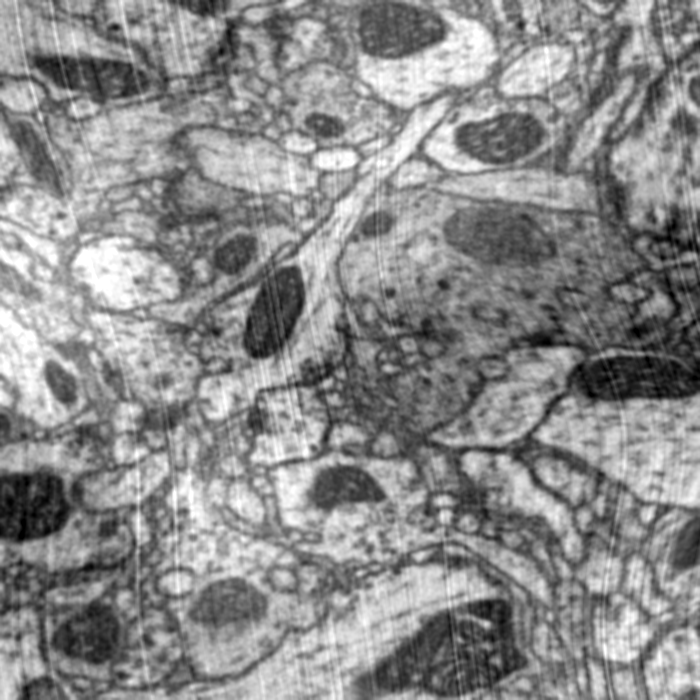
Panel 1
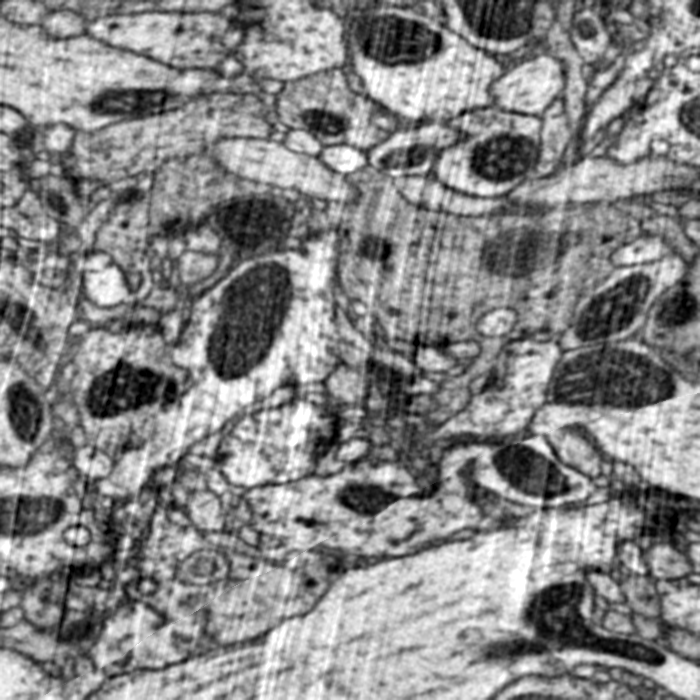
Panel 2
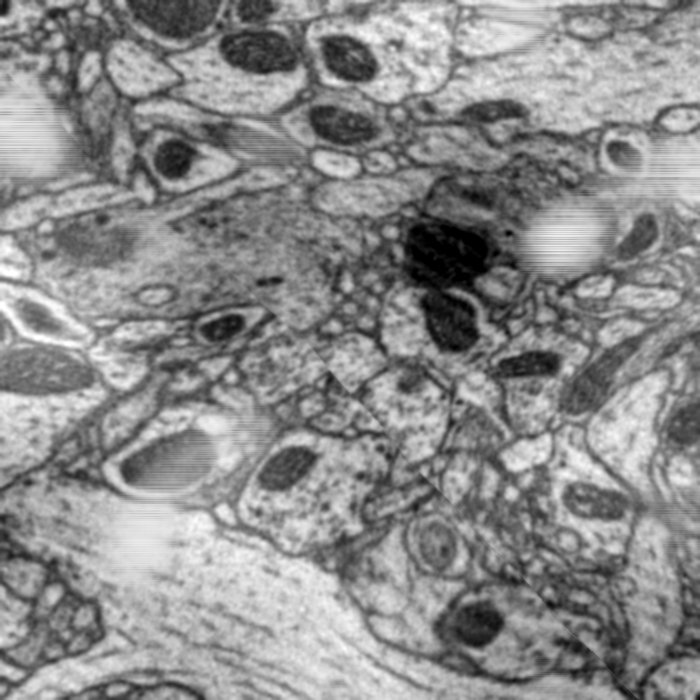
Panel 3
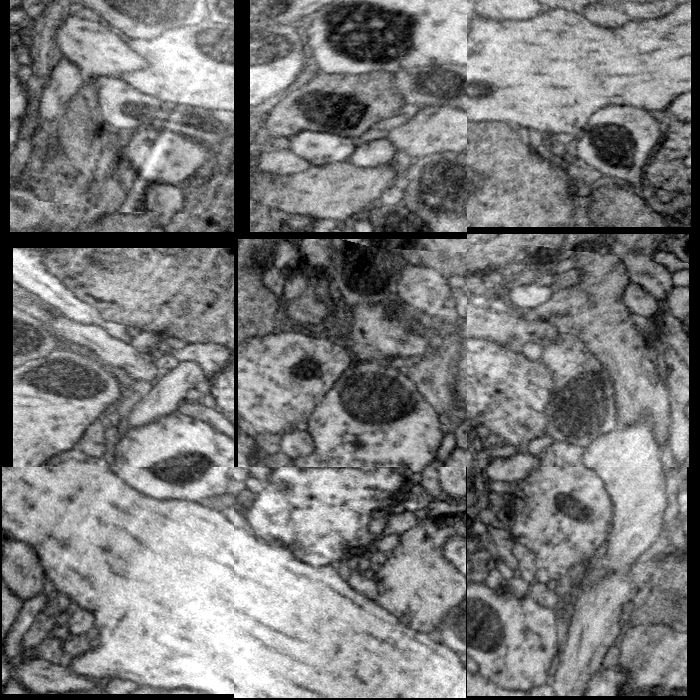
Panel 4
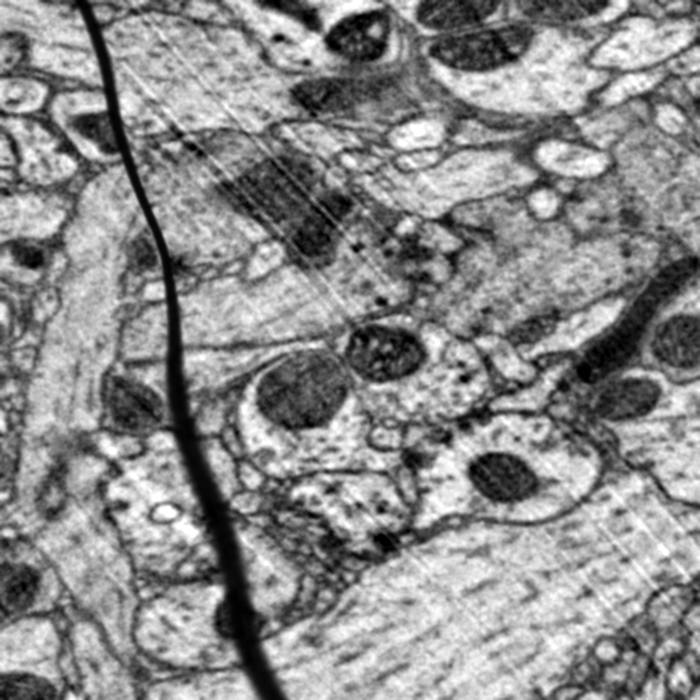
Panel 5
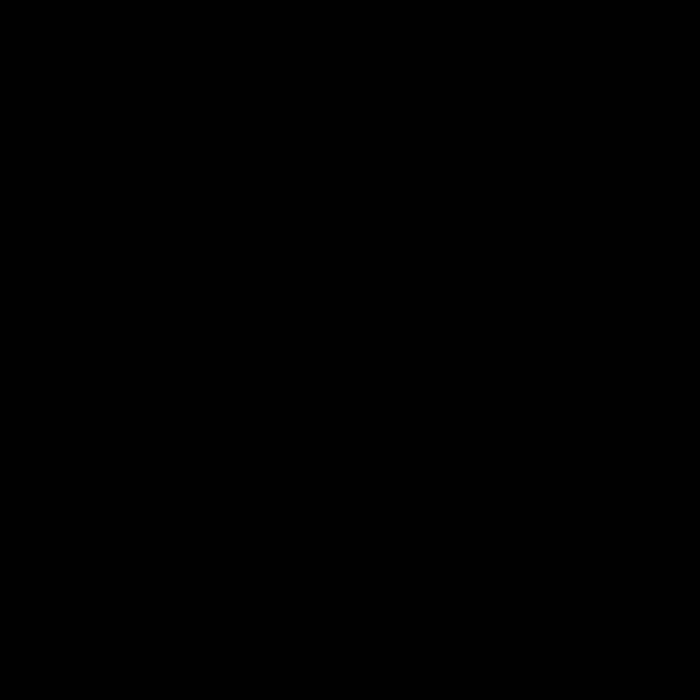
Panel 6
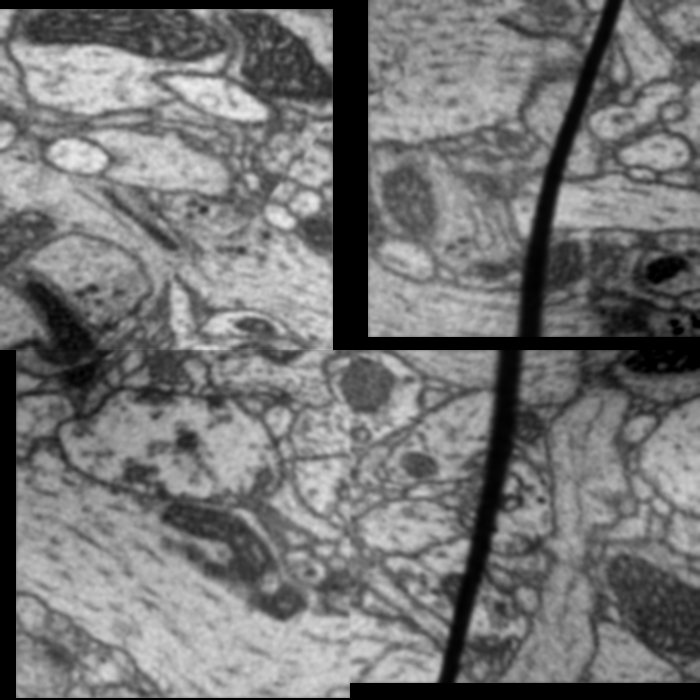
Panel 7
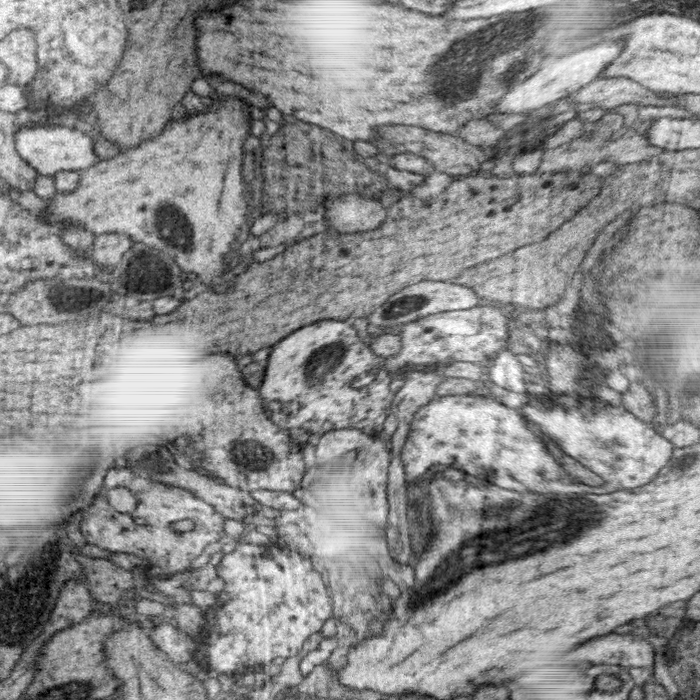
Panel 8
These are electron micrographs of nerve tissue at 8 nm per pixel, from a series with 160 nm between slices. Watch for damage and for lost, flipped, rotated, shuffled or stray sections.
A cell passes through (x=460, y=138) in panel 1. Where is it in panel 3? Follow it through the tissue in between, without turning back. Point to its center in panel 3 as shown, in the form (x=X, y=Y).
(x=178, y=165)

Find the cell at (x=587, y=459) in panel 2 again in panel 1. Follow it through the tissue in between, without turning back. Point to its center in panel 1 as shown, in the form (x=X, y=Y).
(x=570, y=483)

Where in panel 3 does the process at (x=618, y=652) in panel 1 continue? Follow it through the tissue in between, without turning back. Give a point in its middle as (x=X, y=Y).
(x=3, y=620)

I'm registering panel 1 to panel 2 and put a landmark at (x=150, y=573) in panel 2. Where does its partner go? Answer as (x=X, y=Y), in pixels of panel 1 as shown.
(x=185, y=568)

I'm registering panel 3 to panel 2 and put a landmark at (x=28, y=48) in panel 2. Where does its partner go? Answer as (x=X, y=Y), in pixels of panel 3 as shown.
(x=626, y=52)

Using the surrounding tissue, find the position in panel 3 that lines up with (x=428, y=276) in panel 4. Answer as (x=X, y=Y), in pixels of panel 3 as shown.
(x=489, y=269)

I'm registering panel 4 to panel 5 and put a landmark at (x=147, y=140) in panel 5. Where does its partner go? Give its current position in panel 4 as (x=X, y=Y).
(x=551, y=137)

